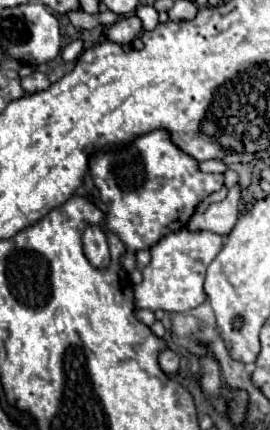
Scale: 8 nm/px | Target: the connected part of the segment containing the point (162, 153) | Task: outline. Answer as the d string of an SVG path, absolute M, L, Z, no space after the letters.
M164 130L148 132L116 152L94 154L90 158L90 172L100 194L106 196L101 197L101 201L108 207L104 226L88 226L88 230L84 230L86 258L98 268L108 266L110 262L106 232L116 234L130 254L148 250L168 232L182 230L196 206L224 186L222 174L202 174L198 162L178 150Z

